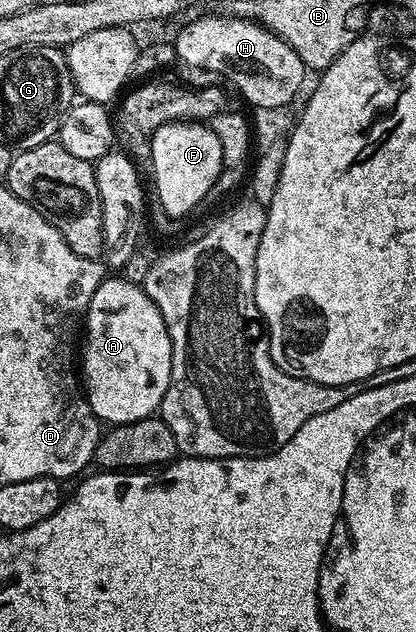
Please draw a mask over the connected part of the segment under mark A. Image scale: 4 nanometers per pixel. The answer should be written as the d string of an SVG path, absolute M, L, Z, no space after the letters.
M118 277L118 279L103 278L102 284L96 289L96 293L92 293L92 301L86 308L84 316L84 335L86 331L86 352L80 355L80 375L84 380L84 399L90 404L90 411L95 417L106 425L117 425L119 423L131 423L132 421L140 421L141 419L151 418L161 408L162 398L170 384L172 377L172 341L170 334L166 328L164 317L160 313L160 309L153 301L146 296L145 290L137 283L129 283L126 278Z

